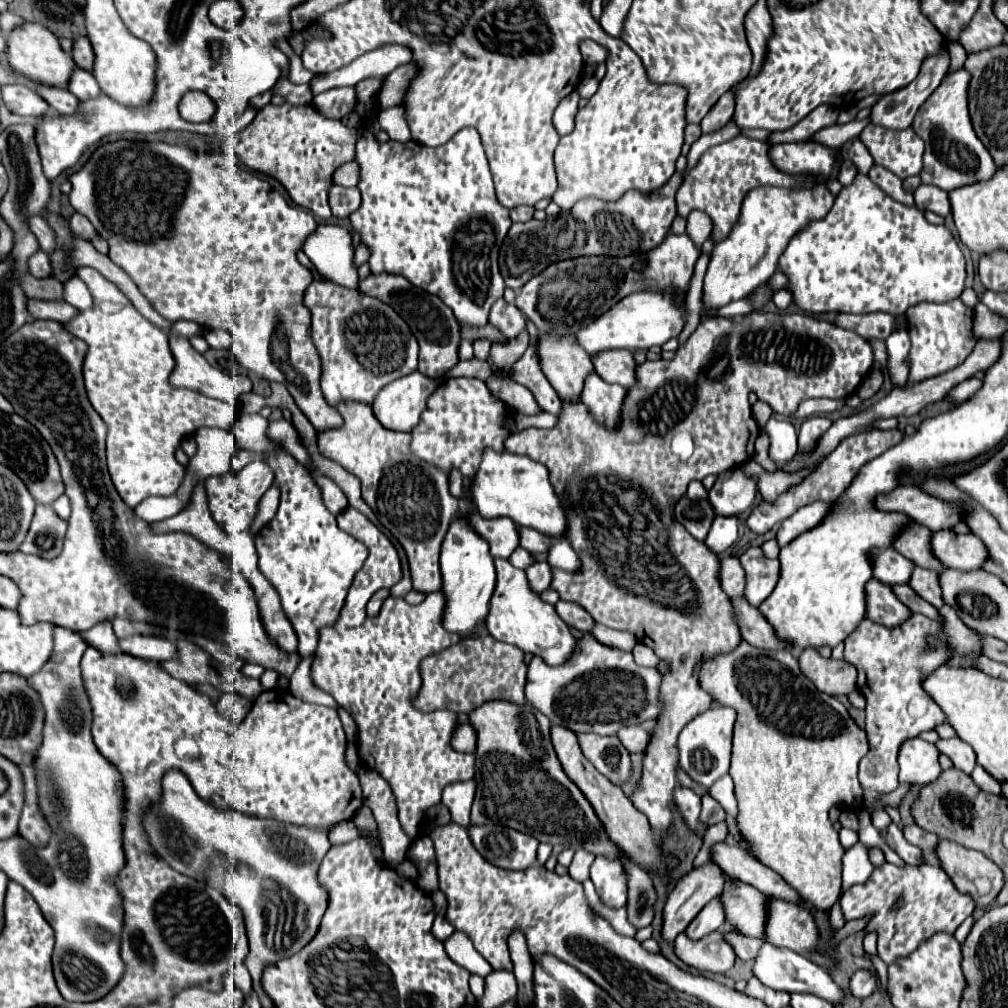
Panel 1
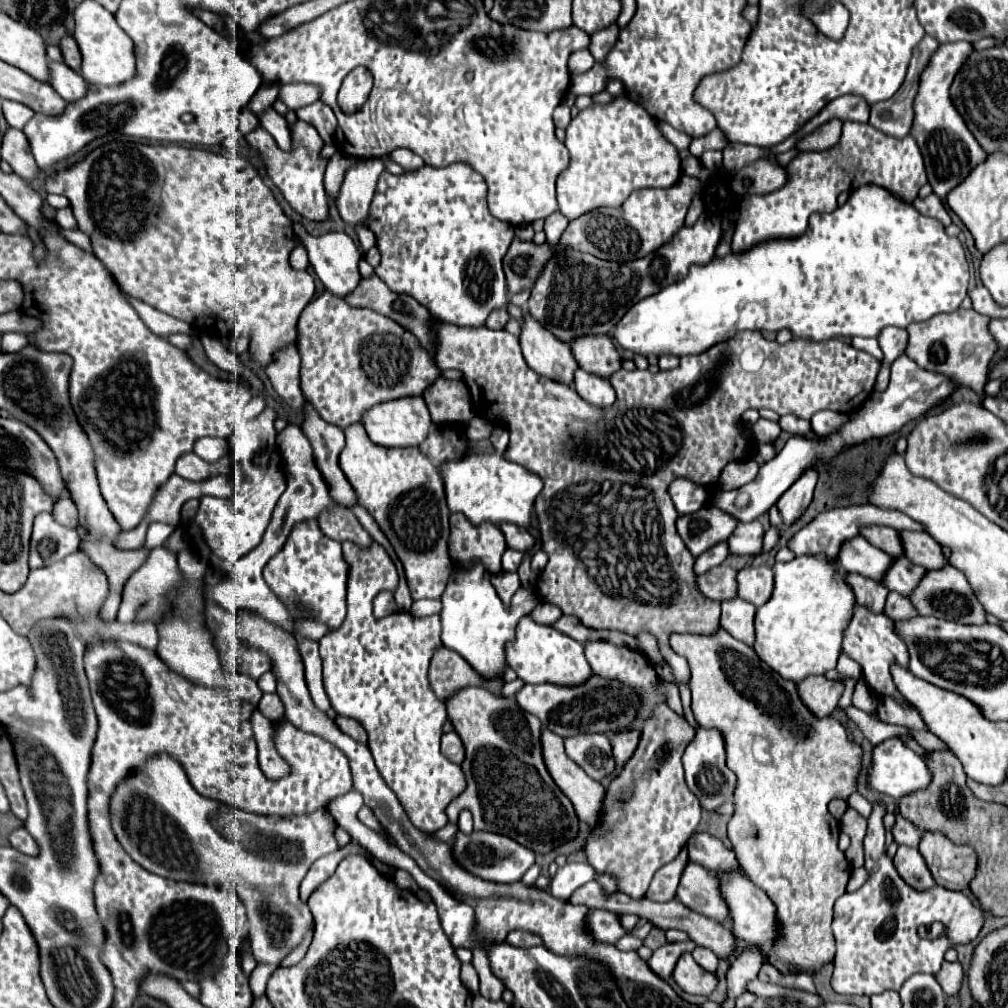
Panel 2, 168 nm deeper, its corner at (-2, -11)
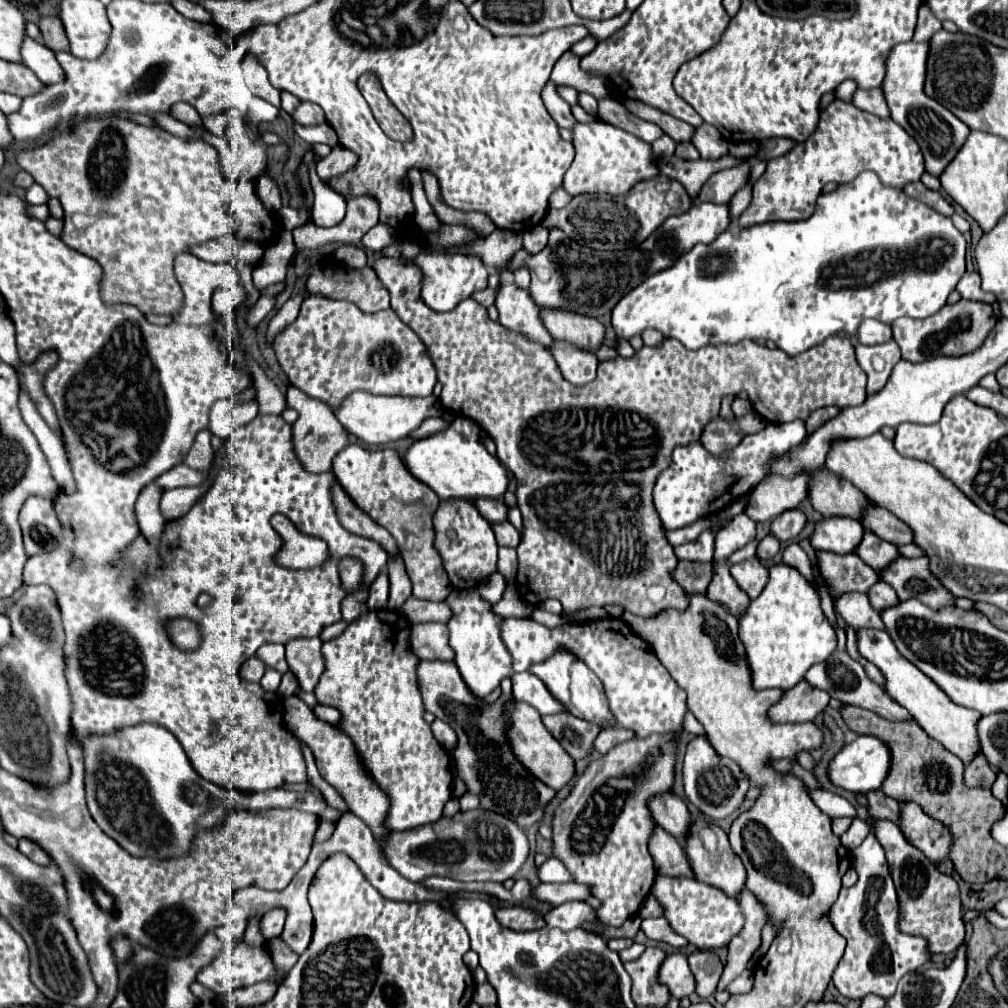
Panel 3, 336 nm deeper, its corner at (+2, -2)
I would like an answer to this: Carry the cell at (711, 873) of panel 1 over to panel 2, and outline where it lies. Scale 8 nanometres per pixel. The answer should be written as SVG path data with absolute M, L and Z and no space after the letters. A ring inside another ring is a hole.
M677 942L677 944L665 944L653 952L653 956L647 960L647 966L665 982L671 978L671 972L683 952L691 952L695 948L695 942Z

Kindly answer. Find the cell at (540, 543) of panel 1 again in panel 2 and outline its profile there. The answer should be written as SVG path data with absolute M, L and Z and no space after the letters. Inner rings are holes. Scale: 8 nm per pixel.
M505 522L503 526L499 526L499 530L503 532L509 548L515 548L515 550L519 550L519 552L525 552L525 550L529 550L531 546L535 546L535 538L533 538L527 530L523 530L523 528L519 528L519 526L511 526L511 522L509 522L509 524Z

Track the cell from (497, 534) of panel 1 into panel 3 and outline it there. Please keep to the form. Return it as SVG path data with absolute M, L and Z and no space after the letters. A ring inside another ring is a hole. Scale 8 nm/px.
M441 501L435 513L435 531L439 555L455 589L479 585L485 577L497 571L497 543L493 527L471 501Z

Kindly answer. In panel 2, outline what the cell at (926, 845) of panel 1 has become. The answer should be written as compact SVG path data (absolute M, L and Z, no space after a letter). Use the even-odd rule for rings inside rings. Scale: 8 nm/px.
M895 814L895 824L893 824L891 832L893 832L893 838L897 844L917 846L917 842L921 842L921 830L913 822L903 818L901 814Z

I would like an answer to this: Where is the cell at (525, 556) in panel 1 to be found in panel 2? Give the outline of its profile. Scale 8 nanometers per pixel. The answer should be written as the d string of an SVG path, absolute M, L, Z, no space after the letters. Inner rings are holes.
M507 550L505 554L503 554L503 558L501 558L501 566L503 566L503 570L507 570L507 572L517 572L517 568L519 568L519 564L521 564L521 558L523 558L523 552L517 552L517 550Z

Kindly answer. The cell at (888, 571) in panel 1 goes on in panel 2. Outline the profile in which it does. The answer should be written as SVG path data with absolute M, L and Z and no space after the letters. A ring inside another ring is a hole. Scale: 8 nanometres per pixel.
M863 536L851 538L851 542L843 542L839 550L839 564L847 572L857 572L877 582L883 580L891 562L893 562L893 556L871 546Z

